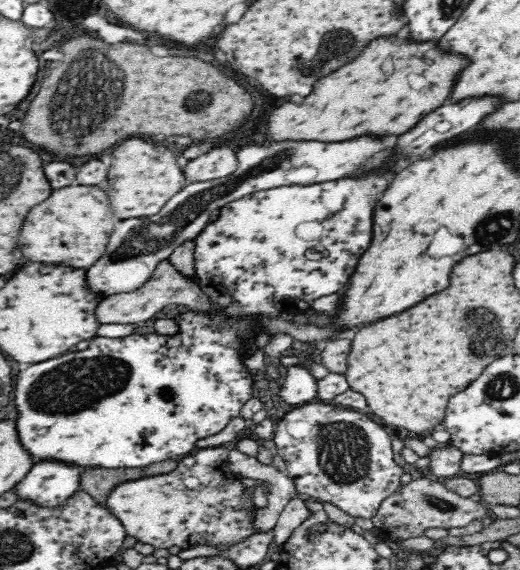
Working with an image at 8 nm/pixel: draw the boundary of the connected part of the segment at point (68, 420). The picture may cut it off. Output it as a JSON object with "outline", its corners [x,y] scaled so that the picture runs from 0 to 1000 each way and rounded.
{"outline":[[[931,168],[931,172],[908,172],[908,175],[885,175],[881,182],[862,182],[846,186],[823,204],[815,204],[792,228],[773,235],[765,249],[758,249],[758,267],[750,277],[735,288],[735,295],[708,298],[702,305],[658,312],[656,316],[638,316],[613,323],[596,323],[592,326],[554,325],[538,330],[519,330],[504,337],[487,337],[481,342],[465,344],[458,351],[446,351],[431,358],[421,367],[419,381],[402,388],[392,404],[373,418],[373,484],[377,496],[388,514],[394,514],[408,532],[406,547],[369,547],[354,542],[333,561],[342,570],[342,579],[333,588],[312,588],[306,584],[254,584],[235,593],[204,593],[202,589],[185,589],[173,595],[173,604],[158,618],[127,618],[96,632],[85,632],[69,639],[56,640],[54,646],[42,647],[31,663],[31,716],[38,719],[35,733],[35,761],[42,782],[62,798],[63,811],[73,812],[81,807],[117,807],[131,814],[148,814],[158,825],[165,818],[196,818],[196,821],[265,821],[265,818],[285,818],[292,811],[323,807],[323,804],[346,804],[375,791],[373,779],[381,772],[400,768],[419,761],[431,749],[454,730],[462,730],[465,712],[485,698],[485,674],[488,674],[488,653],[473,640],[469,632],[479,621],[467,621],[467,600],[488,598],[492,586],[504,581],[504,561],[512,558],[540,558],[538,551],[554,547],[558,551],[588,549],[596,542],[602,526],[617,519],[631,519],[638,514],[654,512],[669,498],[692,451],[715,425],[715,389],[721,358],[733,340],[750,326],[750,312],[762,309],[760,291],[765,282],[787,282],[796,274],[812,274],[823,260],[838,256],[850,246],[862,246],[869,239],[881,239],[900,228],[915,228],[923,221],[923,211],[931,211],[946,193],[962,189],[965,179],[962,172],[950,168]]]}

